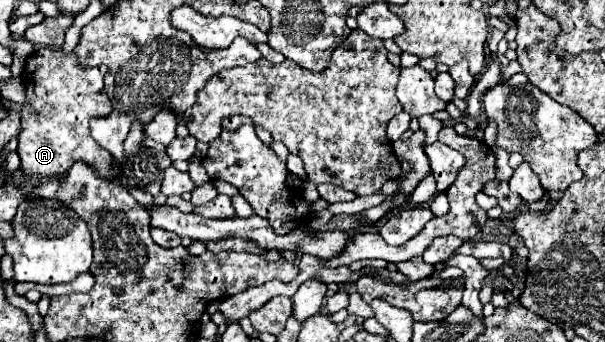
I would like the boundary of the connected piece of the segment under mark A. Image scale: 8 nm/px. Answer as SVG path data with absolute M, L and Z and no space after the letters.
M37 49L27 59L25 93L29 105L21 109L17 153L21 157L21 169L29 175L29 179L39 181L41 177L63 177L65 171L71 169L73 161L79 159L95 165L95 171L101 177L113 175L111 155L101 149L89 133L89 119L103 117L111 111L111 101L103 85L105 73L105 65L81 67L73 53L65 55L63 51L53 49Z

